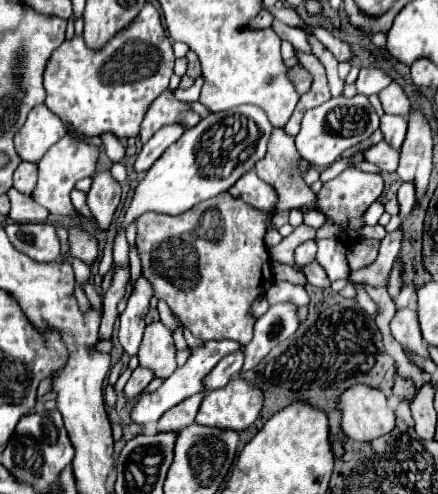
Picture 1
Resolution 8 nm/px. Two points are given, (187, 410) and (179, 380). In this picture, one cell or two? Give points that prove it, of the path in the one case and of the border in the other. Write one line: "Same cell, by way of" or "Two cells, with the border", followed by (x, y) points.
Two cells, with the border (154, 425), (173, 406), (178, 406), (183, 400), (203, 391)

